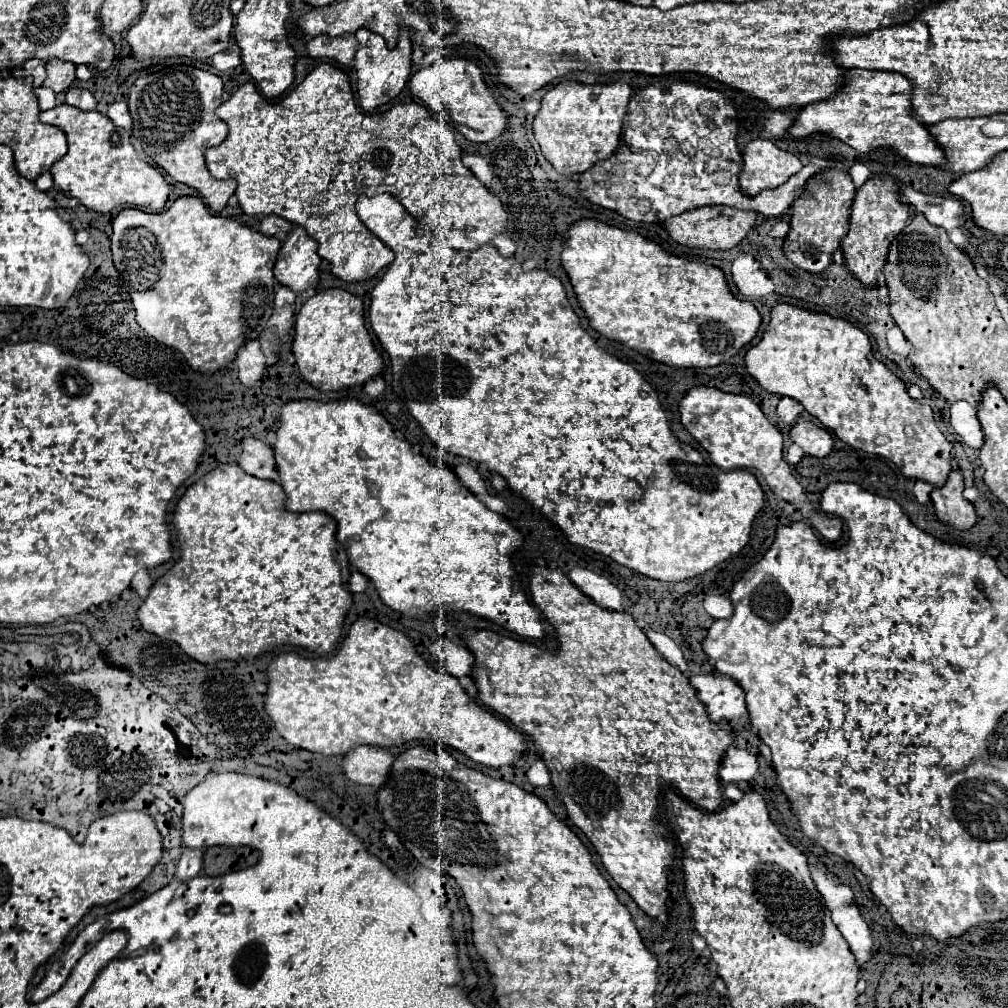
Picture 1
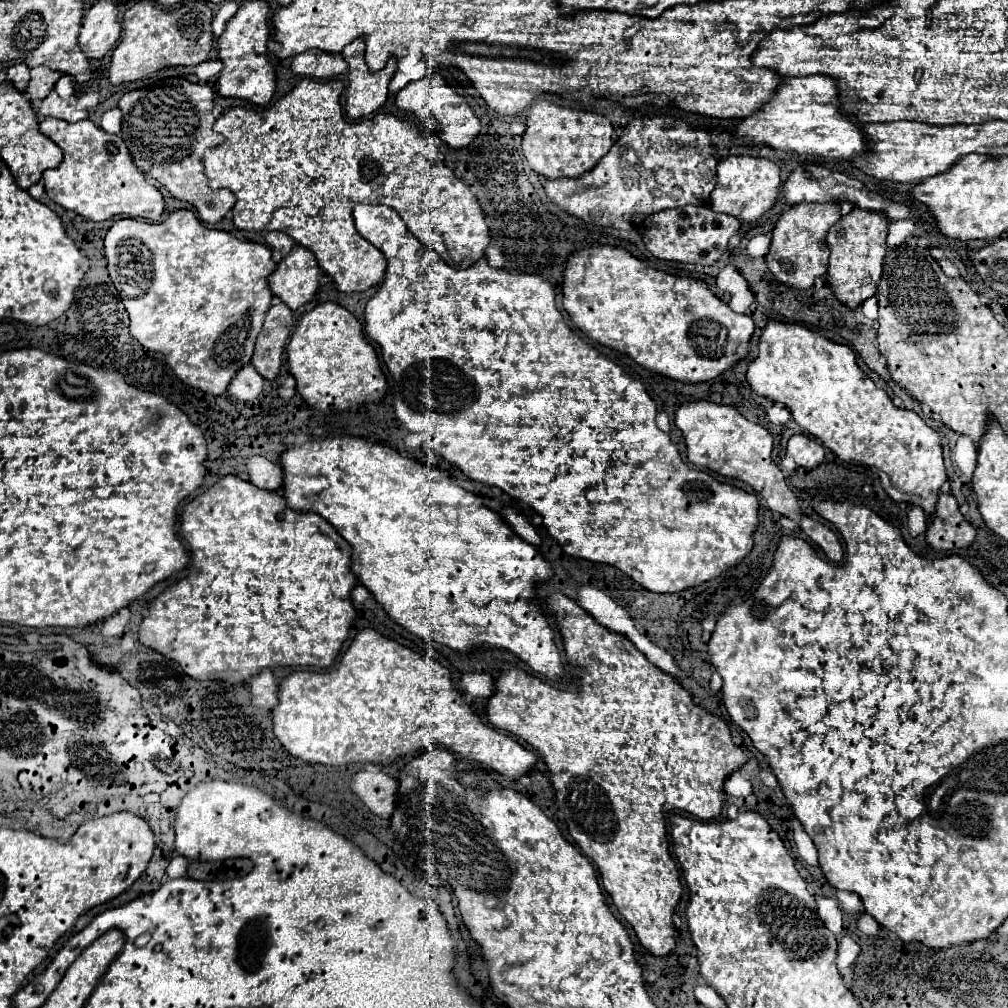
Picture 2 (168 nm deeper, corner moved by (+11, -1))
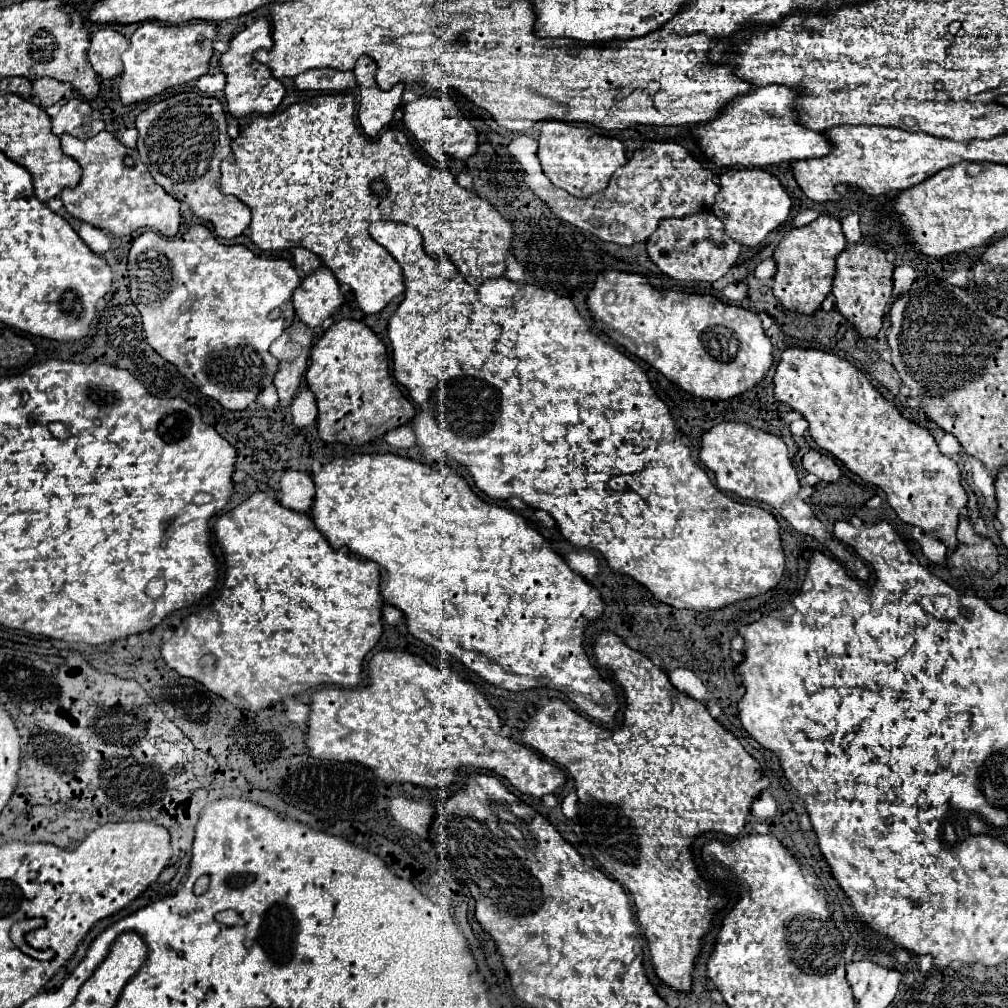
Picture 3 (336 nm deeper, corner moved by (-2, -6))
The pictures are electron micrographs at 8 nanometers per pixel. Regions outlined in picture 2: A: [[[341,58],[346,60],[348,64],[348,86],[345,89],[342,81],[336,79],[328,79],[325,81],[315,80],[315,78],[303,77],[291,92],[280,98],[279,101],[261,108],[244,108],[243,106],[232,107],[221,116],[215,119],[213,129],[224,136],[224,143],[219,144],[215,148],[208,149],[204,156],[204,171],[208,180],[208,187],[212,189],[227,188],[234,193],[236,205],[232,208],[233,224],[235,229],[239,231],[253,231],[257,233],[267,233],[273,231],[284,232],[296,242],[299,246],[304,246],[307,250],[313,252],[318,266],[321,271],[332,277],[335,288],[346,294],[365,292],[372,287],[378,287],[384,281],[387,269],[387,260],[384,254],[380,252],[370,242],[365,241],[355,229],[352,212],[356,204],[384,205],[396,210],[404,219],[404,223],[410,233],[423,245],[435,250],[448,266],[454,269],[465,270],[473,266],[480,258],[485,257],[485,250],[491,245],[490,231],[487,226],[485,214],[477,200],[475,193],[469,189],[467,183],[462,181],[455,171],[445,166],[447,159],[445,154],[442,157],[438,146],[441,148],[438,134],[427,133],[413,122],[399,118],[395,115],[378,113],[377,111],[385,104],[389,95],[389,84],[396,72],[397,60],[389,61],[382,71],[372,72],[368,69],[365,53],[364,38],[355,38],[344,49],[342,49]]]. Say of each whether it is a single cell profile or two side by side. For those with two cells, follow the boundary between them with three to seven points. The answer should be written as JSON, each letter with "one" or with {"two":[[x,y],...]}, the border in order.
{"A":{"two":[[345,89],[342,96],[342,105],[343,112],[347,117],[364,118],[377,112]]}}

